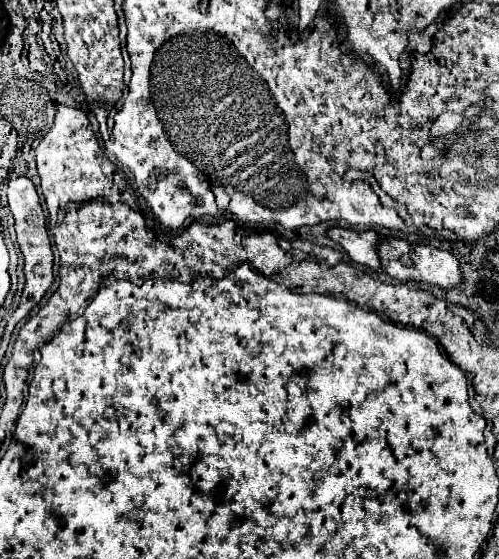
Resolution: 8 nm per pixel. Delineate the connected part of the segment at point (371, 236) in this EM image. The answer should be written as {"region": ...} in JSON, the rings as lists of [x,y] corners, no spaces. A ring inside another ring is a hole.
{"region":[[[334,227],[328,231],[328,235],[346,249],[346,253],[354,263],[366,265],[372,271],[382,269],[378,255],[378,243],[382,241],[382,237],[376,231],[352,231],[352,229]]]}

